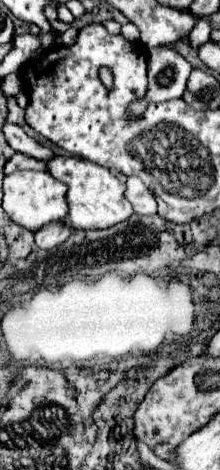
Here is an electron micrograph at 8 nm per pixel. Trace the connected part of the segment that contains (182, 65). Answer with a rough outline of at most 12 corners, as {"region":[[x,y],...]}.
{"region":[[171,47],[147,51],[149,91],[129,106],[181,97],[191,73],[189,61]]}

